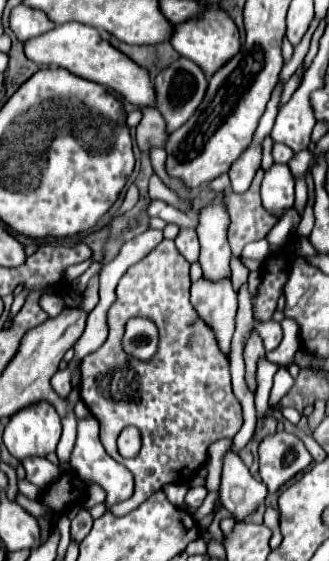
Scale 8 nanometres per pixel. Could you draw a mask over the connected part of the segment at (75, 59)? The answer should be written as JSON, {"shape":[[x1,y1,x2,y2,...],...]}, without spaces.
{"shape":[[68,22,62,26,56,26,54,30,46,32,44,36,38,36,34,40,28,40,24,44,24,52,30,60,46,66,60,66,70,70,76,76,82,76,86,80,92,80,96,84,108,86,116,90,126,102,146,108,146,106,156,106,156,92,154,84,150,82,150,74,144,66,132,62,126,54,116,50,108,40,102,40,96,28,78,24,78,22]]}

